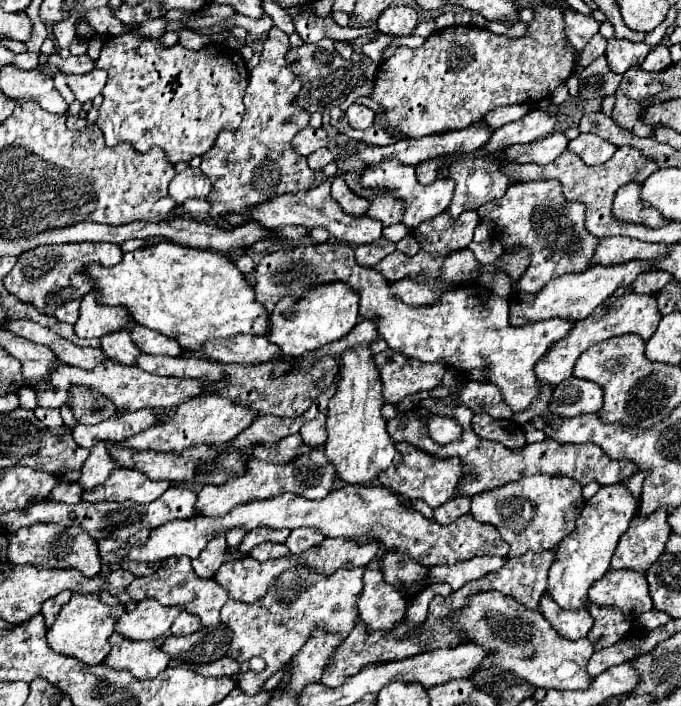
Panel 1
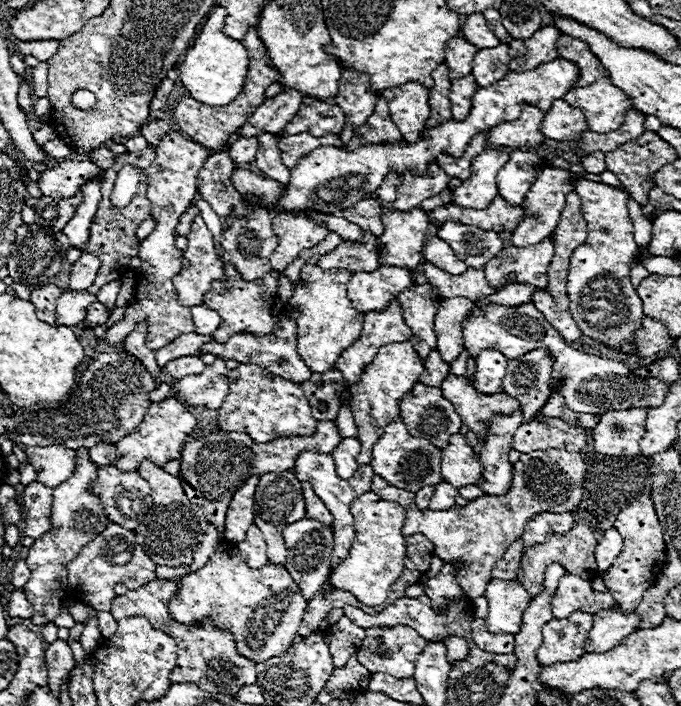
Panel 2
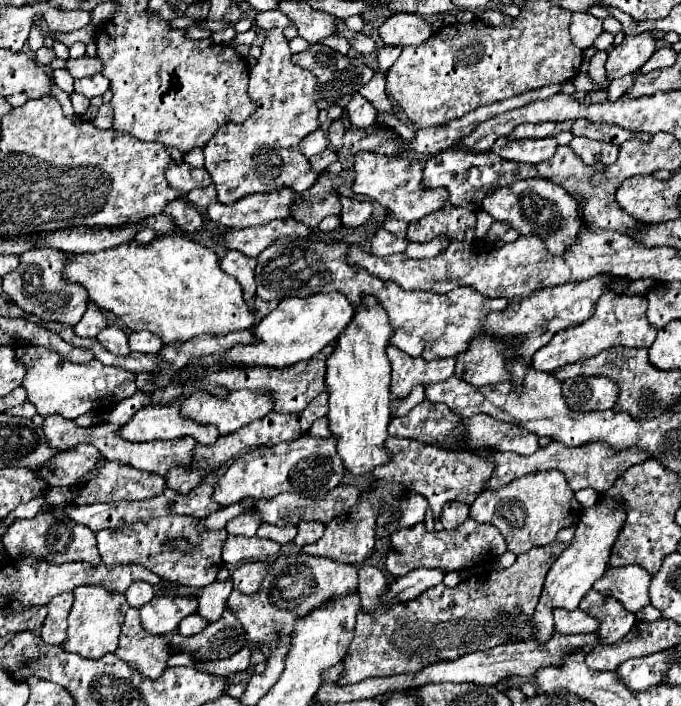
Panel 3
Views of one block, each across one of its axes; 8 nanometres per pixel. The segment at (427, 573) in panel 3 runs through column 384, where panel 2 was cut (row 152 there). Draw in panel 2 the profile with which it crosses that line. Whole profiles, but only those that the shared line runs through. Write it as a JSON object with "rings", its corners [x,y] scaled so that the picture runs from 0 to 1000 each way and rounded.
{"rings":[[[872,215],[866,221],[855,224],[855,238],[863,246],[881,246],[890,241],[890,229],[887,229],[887,218],[884,215]]]}

